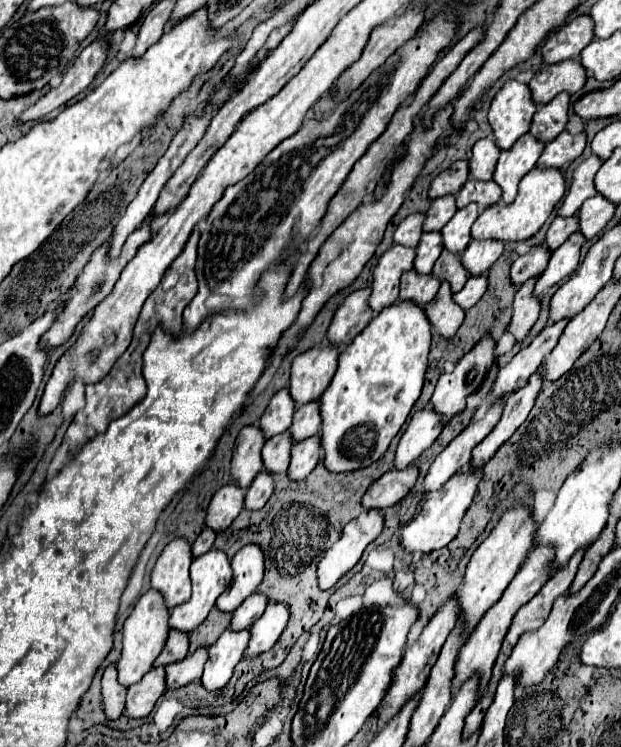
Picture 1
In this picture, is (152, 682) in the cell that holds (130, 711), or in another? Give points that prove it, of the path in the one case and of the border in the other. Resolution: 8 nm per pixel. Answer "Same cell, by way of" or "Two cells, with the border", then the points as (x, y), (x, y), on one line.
Same cell, by way of (144, 698)

